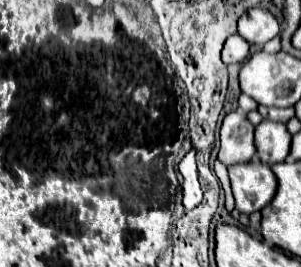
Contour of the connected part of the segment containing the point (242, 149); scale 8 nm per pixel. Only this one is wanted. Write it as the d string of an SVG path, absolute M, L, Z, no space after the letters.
M241 111L225 115L221 125L221 147L217 159L231 167L237 163L249 163L253 159L253 125Z

